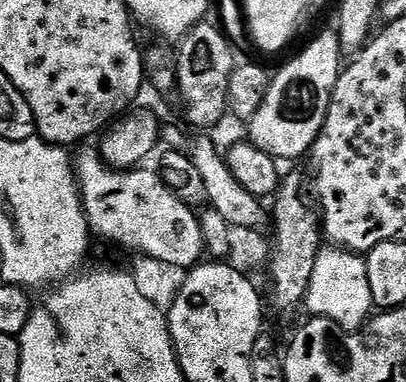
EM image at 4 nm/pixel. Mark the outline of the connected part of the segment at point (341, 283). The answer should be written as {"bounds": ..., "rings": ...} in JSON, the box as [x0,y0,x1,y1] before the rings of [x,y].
{"bounds":[305,247,373,330],"rings":[[[320,247],[317,262],[313,262],[313,276],[305,297],[305,305],[312,317],[332,320],[336,329],[358,330],[367,323],[373,312],[373,294],[369,290],[369,270],[362,255],[346,248]]]}

